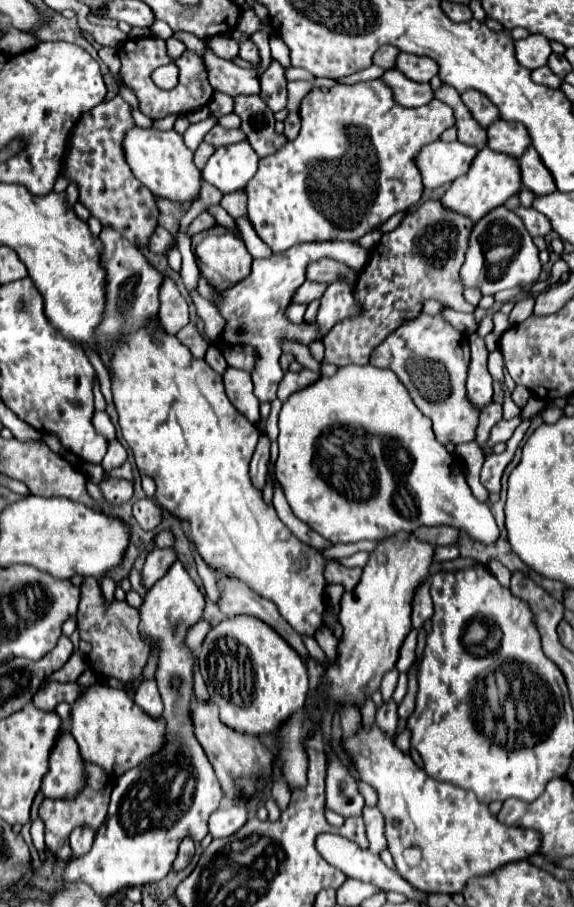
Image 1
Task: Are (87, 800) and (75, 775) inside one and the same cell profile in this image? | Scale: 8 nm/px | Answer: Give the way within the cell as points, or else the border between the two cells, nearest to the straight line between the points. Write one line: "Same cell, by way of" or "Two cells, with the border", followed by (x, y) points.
Two cells, with the border (45, 797), (50, 798), (52, 801), (70, 800), (78, 797), (78, 793), (85, 789), (86, 784), (84, 762)

